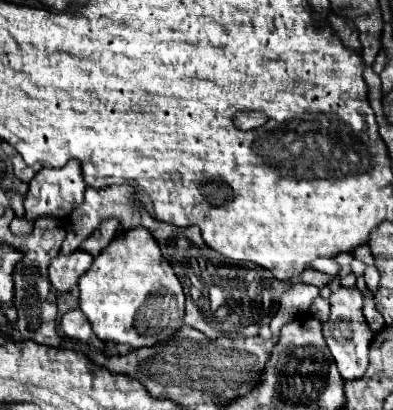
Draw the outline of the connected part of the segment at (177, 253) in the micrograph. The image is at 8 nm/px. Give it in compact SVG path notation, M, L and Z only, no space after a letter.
M163 224L157 228L149 228L155 232L155 240L159 242L165 258L169 258L175 274L179 276L179 282L183 284L183 290L189 290L185 294L187 298L187 308L195 308L194 302L198 303L201 296L209 296L209 313L216 312L220 308L232 305L235 302L235 308L229 310L229 314L225 318L219 318L219 314L213 314L213 318L207 316L207 312L203 314L203 310L195 308L195 310L187 310L185 312L185 324L191 324L193 328L197 328L199 332L203 332L207 338L217 338L217 336L255 336L257 330L261 326L267 324L267 320L273 316L273 312L279 308L279 298L285 290L289 290L291 282L277 282L277 278L273 278L269 274L269 270L253 264L253 262L233 262L221 254L217 254L215 250L209 250L209 246L205 246L197 226L189 226L185 230L171 226L171 224Z

